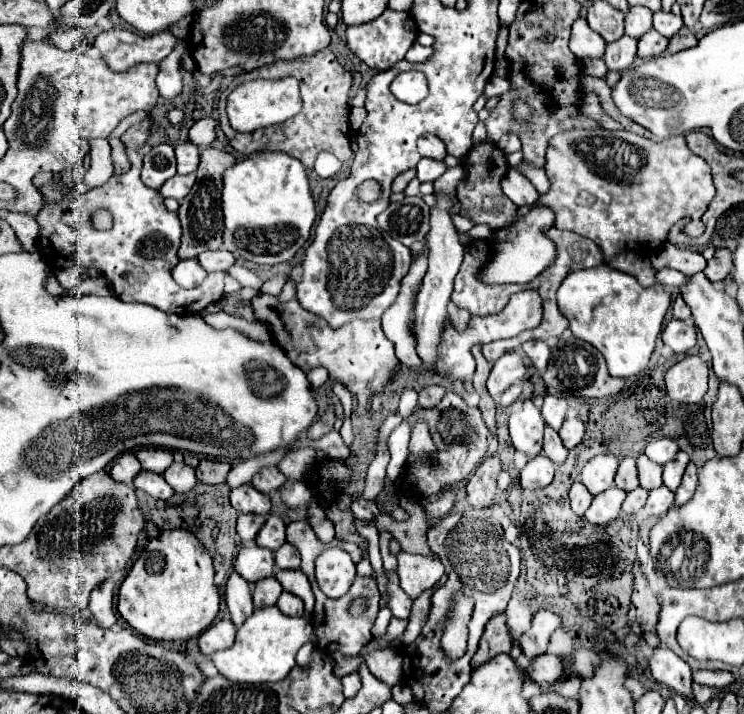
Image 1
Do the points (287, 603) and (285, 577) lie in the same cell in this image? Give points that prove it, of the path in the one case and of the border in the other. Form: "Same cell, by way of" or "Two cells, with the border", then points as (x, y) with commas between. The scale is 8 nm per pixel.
Two cells, with the border (284, 591), (296, 594), (297, 596), (299, 596), (299, 598), (301, 598), (301, 600), (303, 600), (303, 617)

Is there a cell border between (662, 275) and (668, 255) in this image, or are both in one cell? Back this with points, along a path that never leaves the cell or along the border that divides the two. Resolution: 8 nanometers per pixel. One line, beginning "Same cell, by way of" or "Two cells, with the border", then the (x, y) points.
Two cells, with the border (658, 271), (662, 270), (663, 268), (669, 267), (678, 270), (683, 274), (686, 274), (689, 278)

